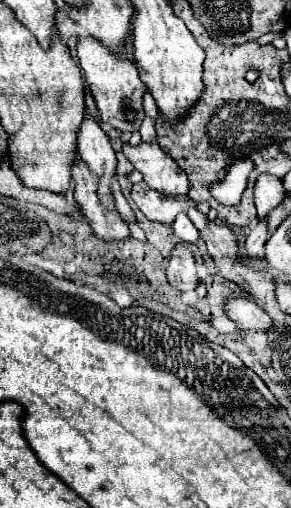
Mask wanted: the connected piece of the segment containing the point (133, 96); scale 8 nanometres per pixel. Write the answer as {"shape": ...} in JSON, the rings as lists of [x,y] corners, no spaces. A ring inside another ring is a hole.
{"shape":[[[80,37],[78,39],[78,59],[80,67],[84,71],[86,83],[90,85],[92,97],[96,99],[100,119],[110,123],[114,129],[122,133],[130,133],[140,129],[140,123],[144,119],[144,107],[142,107],[142,95],[146,91],[146,85],[142,83],[138,69],[134,63],[122,55],[116,55],[106,45],[102,45],[94,37]]]}

